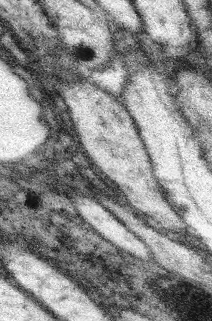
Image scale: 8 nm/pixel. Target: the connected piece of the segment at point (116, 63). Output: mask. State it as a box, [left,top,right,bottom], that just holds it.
[87,52,129,103]

